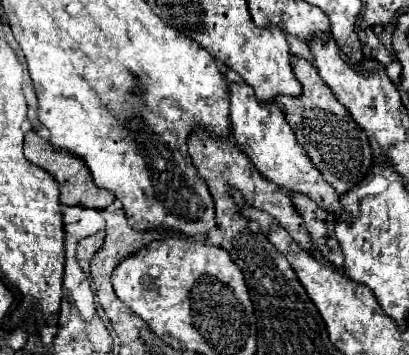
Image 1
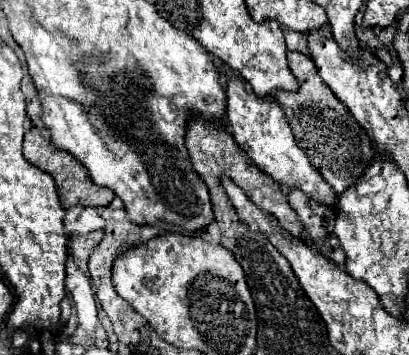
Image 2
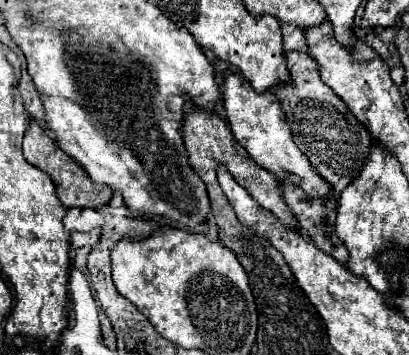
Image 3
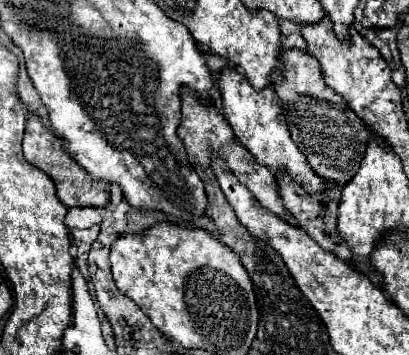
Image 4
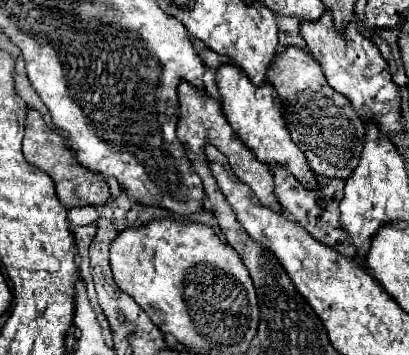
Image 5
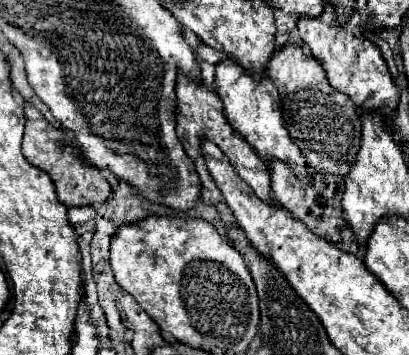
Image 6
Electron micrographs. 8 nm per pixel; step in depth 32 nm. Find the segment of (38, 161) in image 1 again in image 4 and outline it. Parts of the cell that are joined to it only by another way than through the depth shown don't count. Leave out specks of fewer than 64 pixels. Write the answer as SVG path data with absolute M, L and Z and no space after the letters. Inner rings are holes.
M30 114L28 122L26 122L26 134L22 140L22 150L24 150L24 158L40 168L42 172L46 172L54 184L56 184L56 194L58 200L66 206L106 206L106 202L110 200L110 186L104 180L96 180L92 178L80 164L76 164L76 160L64 150L64 142L58 140L58 136L54 132L50 132L38 114Z

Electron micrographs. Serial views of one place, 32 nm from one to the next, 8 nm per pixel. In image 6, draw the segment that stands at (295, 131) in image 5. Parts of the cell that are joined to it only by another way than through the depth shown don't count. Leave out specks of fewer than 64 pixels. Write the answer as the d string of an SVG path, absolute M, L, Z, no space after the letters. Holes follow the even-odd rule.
M284 44L284 48L276 50L270 56L266 76L272 78L280 92L282 120L294 144L302 150L308 166L318 172L346 176L360 148L360 116L354 102L330 86L318 60L298 44Z

